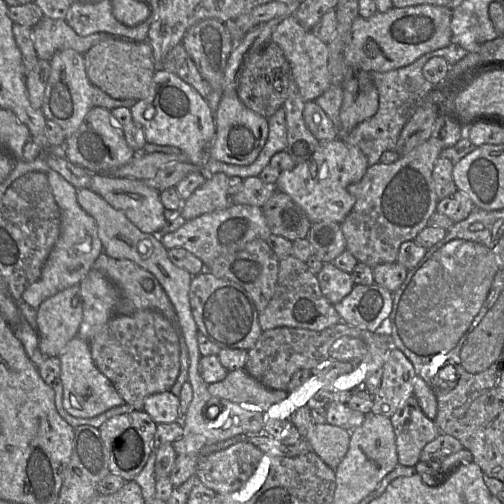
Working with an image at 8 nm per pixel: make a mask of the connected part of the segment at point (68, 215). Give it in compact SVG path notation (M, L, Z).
M53 170L45 173L60 210L61 224L59 238L43 265L39 279L25 290L20 301L34 310L57 293L73 285L79 285L93 268L96 259L103 253L96 221L77 201L78 189Z

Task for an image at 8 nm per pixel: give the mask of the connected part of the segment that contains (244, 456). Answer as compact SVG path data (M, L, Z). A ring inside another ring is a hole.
M238 442L226 449L210 453L205 457L200 457L199 455L177 455L169 479L173 487L178 487L196 474L201 484L216 493L231 493L239 490L256 472L264 455L265 453L260 448L249 442Z

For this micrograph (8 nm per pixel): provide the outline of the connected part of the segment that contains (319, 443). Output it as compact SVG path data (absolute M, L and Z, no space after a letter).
M315 423L304 438L311 444L313 451L331 468L335 469L345 456L350 442L350 431L328 423Z

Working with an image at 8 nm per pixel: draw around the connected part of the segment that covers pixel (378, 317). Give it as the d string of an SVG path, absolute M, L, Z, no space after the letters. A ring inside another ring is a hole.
M377 284L356 285L351 292L334 309L340 315L342 323L369 332L376 332L386 319L389 319L393 307L392 293Z

